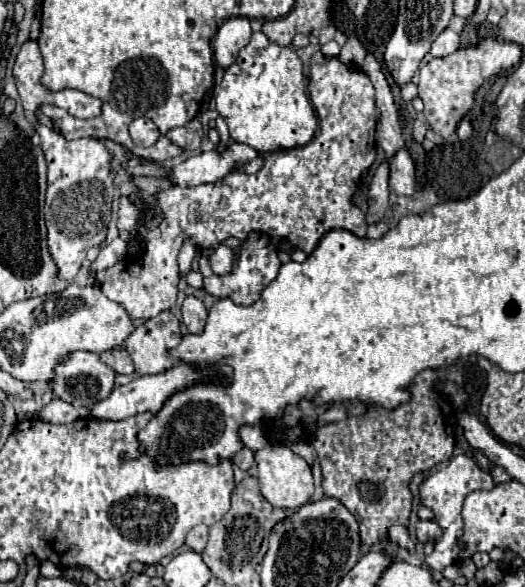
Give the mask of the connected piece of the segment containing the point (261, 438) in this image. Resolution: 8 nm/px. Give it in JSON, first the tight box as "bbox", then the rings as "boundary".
{"bbox":[239,427,267,451],"boundary":[[[241,427],[239,437],[251,451],[259,451],[267,445],[267,435],[261,427]]]}

